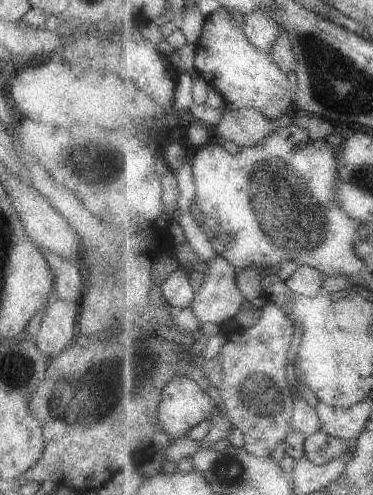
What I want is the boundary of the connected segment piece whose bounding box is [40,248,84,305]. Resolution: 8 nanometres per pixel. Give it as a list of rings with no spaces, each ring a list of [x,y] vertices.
[[[40,248],[40,250],[46,258],[50,273],[53,275],[54,298],[80,305],[82,286],[84,286],[80,270],[74,264],[60,258],[58,254],[52,254],[46,248]]]

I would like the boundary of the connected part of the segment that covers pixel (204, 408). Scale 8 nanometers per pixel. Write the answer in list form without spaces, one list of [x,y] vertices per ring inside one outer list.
[[[176,375],[164,389],[155,425],[168,433],[172,441],[178,441],[210,419],[216,410],[214,405],[210,394],[204,392],[195,379]]]

